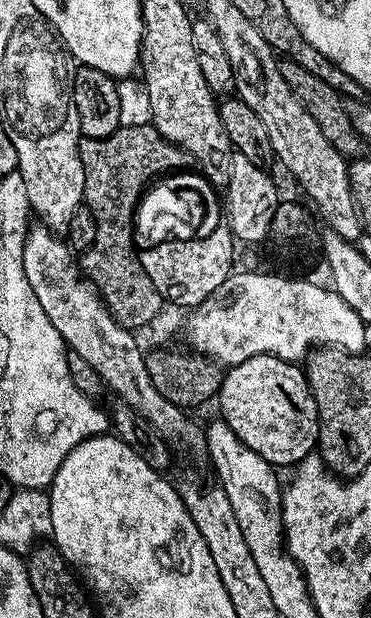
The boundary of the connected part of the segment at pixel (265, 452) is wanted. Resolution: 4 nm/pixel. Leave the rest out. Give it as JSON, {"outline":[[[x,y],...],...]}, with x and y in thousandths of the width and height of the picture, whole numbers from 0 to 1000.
{"outline":[[[714,571],[679,581],[658,581],[658,587],[623,591],[606,599],[598,626],[588,633],[582,654],[598,660],[596,680],[666,718],[679,730],[709,739],[736,756],[755,752],[801,754],[822,739],[849,731],[857,718],[857,667],[852,646],[841,639],[825,605],[790,584],[768,584]]]}

